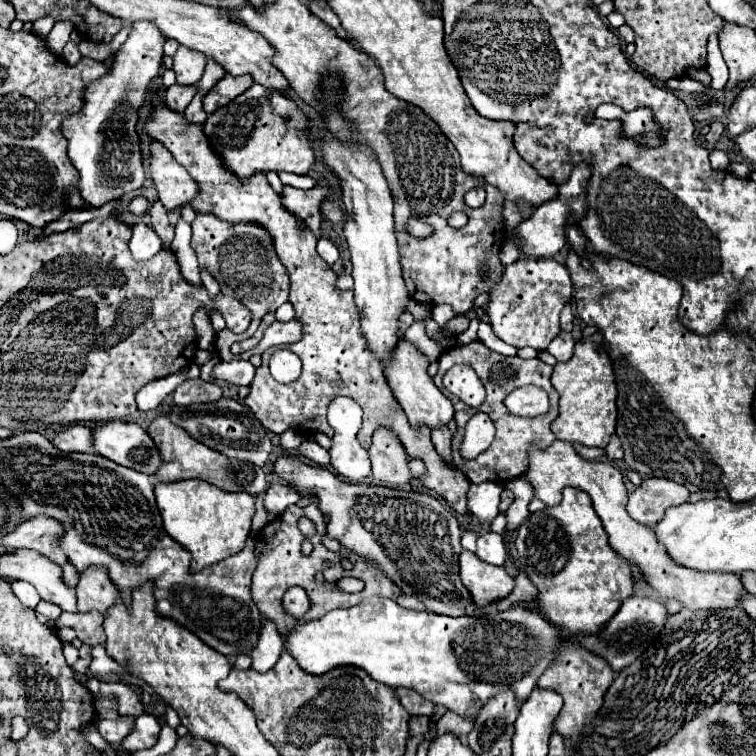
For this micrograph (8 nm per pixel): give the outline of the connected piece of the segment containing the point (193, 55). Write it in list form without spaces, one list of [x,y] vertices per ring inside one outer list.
[[[179,46],[179,50],[173,56],[173,72],[177,76],[177,84],[183,86],[197,84],[203,76],[203,70],[205,70],[205,54]]]

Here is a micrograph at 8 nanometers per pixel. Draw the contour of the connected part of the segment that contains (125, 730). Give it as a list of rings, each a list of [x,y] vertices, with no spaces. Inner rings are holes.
[[[119,716],[117,720],[101,720],[99,722],[99,734],[111,742],[111,744],[121,744],[121,740],[133,730],[135,718],[131,716]]]

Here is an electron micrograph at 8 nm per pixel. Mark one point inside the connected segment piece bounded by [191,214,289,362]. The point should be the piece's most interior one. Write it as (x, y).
(240, 256)

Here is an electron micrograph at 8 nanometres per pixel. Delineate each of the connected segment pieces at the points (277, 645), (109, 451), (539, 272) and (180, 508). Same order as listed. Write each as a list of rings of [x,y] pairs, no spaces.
[[[265,620],[265,626],[263,626],[263,632],[261,632],[261,638],[259,638],[259,644],[257,648],[251,652],[251,658],[253,658],[253,670],[257,672],[267,672],[281,656],[281,636],[277,632],[277,626],[275,622],[271,620]]]
[[[115,420],[95,426],[93,452],[125,468],[145,472],[151,478],[161,464],[161,456],[155,448],[155,442],[135,422]]]
[[[519,258],[503,268],[501,280],[489,292],[487,316],[493,332],[515,348],[531,346],[537,352],[547,350],[549,342],[559,336],[559,314],[573,298],[573,284],[563,264],[553,258]]]
[[[201,480],[157,484],[155,496],[163,518],[163,528],[191,554],[189,572],[201,572],[203,568],[225,560],[245,548],[245,540],[251,532],[251,518],[255,514],[253,496],[243,492],[223,492],[217,486],[205,484]]]

